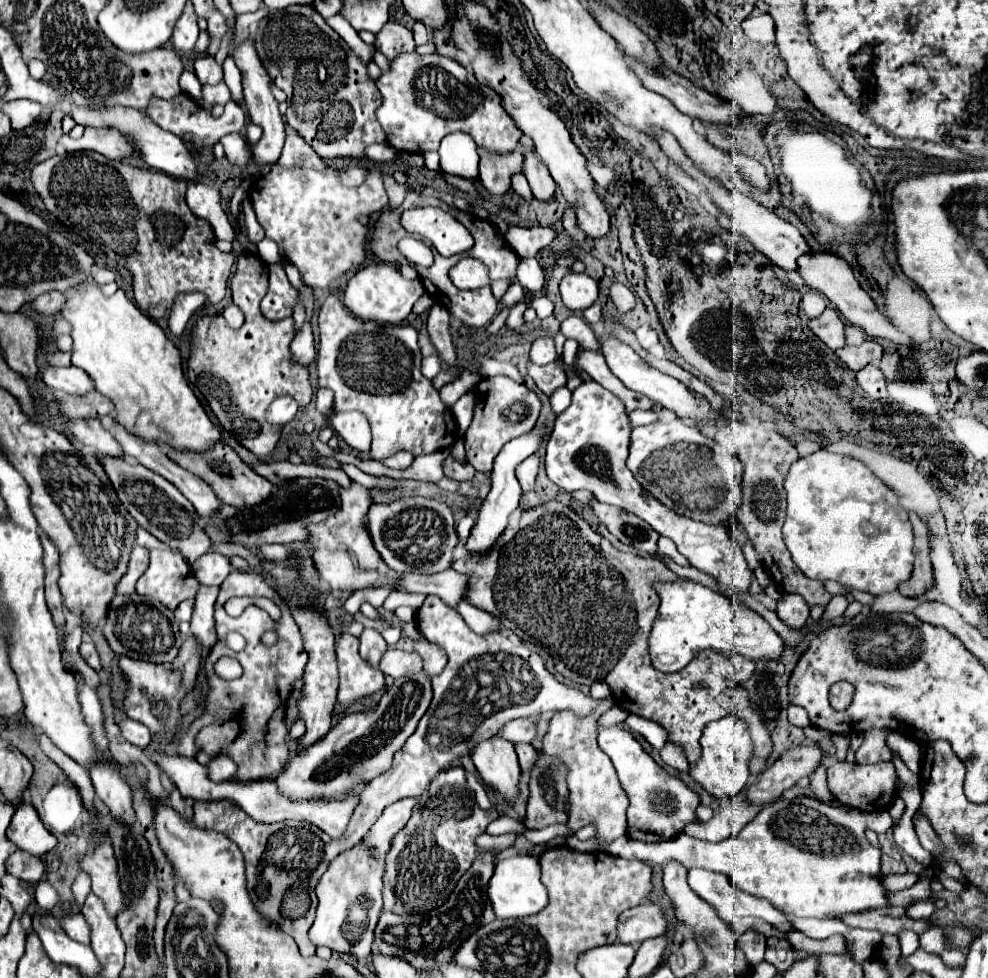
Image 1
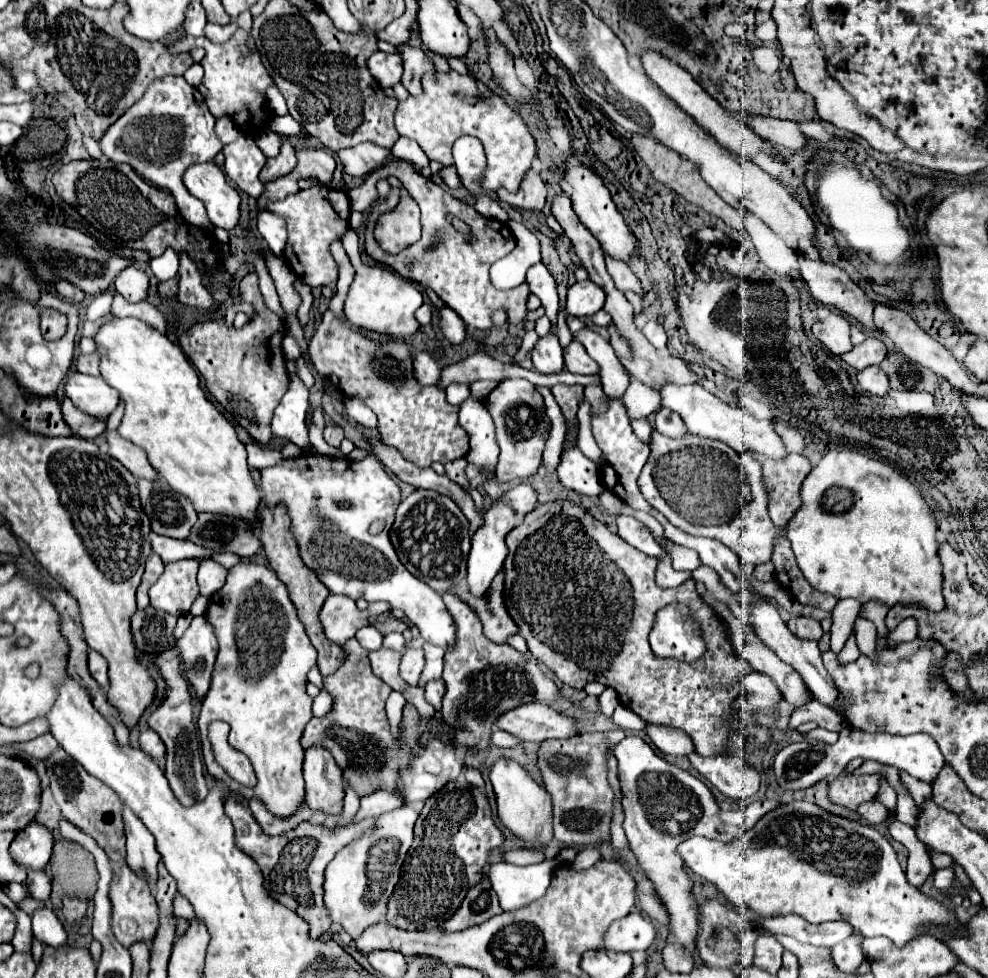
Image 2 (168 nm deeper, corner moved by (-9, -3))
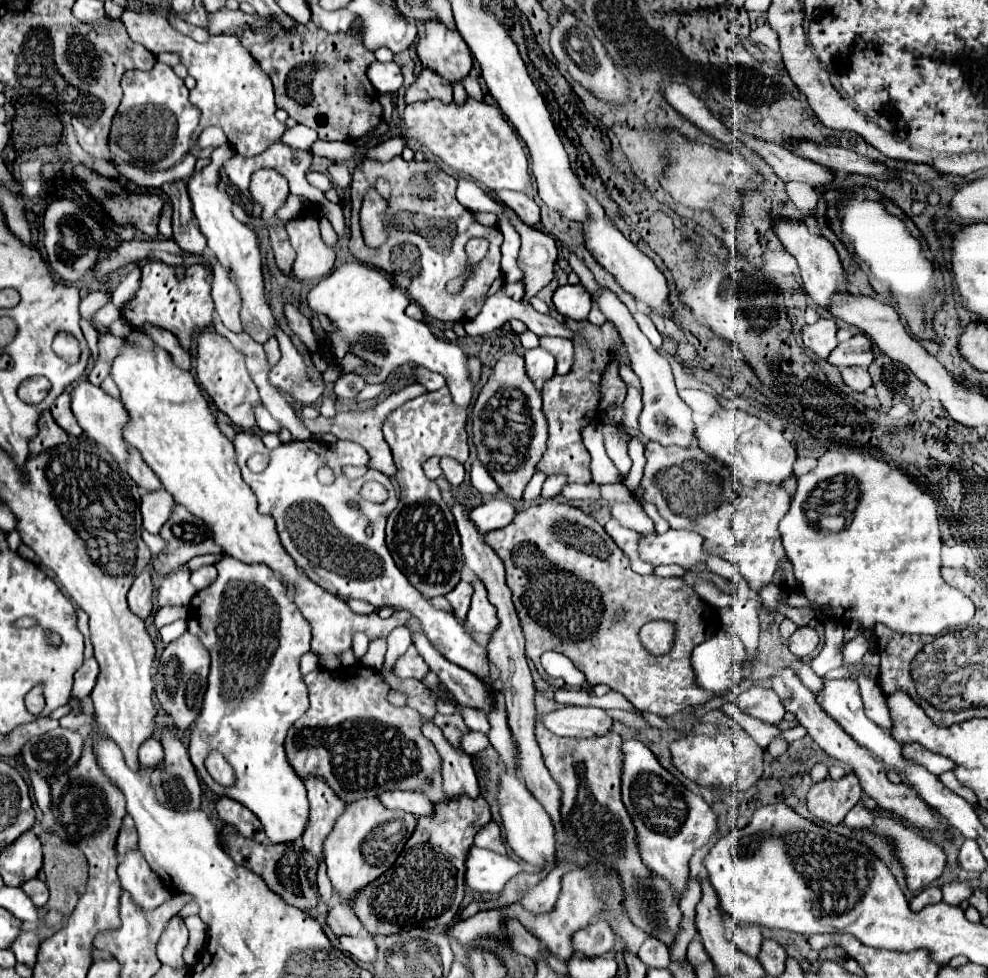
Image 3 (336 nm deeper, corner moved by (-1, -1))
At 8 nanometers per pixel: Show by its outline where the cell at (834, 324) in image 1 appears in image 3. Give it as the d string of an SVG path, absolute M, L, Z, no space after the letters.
M818 319L812 325L804 325L802 339L804 339L804 347L808 347L814 355L826 359L838 345L836 323L832 319Z

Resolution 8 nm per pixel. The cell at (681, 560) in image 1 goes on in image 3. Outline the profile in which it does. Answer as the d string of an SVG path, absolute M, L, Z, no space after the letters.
M660 565L656 567L656 575L660 577L684 577L686 569L680 565Z

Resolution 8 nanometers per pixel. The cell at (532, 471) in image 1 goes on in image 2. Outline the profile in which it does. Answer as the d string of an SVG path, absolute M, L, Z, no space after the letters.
M520 483L516 487L512 487L510 491L506 491L502 497L500 497L502 503L508 503L518 519L522 519L524 515L528 515L534 507L536 507L536 491L532 489L530 483Z

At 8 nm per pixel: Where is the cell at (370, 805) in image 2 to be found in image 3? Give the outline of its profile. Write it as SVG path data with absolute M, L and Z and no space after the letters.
M384 791L378 795L378 801L386 809L402 809L416 817L432 813L432 803L418 791Z

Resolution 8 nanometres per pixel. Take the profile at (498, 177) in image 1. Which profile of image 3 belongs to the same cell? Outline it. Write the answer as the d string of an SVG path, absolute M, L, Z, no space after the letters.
M498 191L498 199L510 207L526 225L536 225L540 221L540 209L532 197L522 191Z

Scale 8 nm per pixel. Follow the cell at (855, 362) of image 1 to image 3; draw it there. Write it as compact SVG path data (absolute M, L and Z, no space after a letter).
M854 335L848 341L840 343L828 357L828 361L836 367L868 367L872 363L872 341L866 335Z

